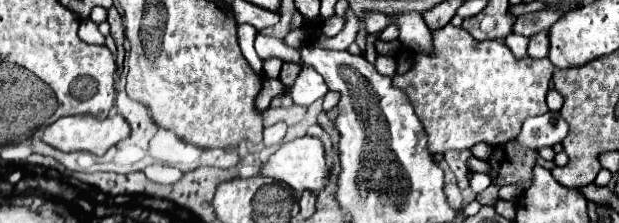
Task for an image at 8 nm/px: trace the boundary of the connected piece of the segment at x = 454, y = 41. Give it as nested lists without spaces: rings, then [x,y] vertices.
[[[452,24],[432,30],[432,52],[408,52],[412,58],[412,68],[406,74],[396,74],[394,86],[406,92],[416,116],[422,120],[430,154],[446,150],[470,150],[478,142],[492,146],[506,144],[506,140],[512,140],[520,132],[520,126],[528,116],[538,116],[548,110],[546,92],[554,72],[554,66],[548,58],[532,60],[524,56],[522,60],[514,60],[510,48],[504,42],[476,42],[464,28],[456,28]]]

